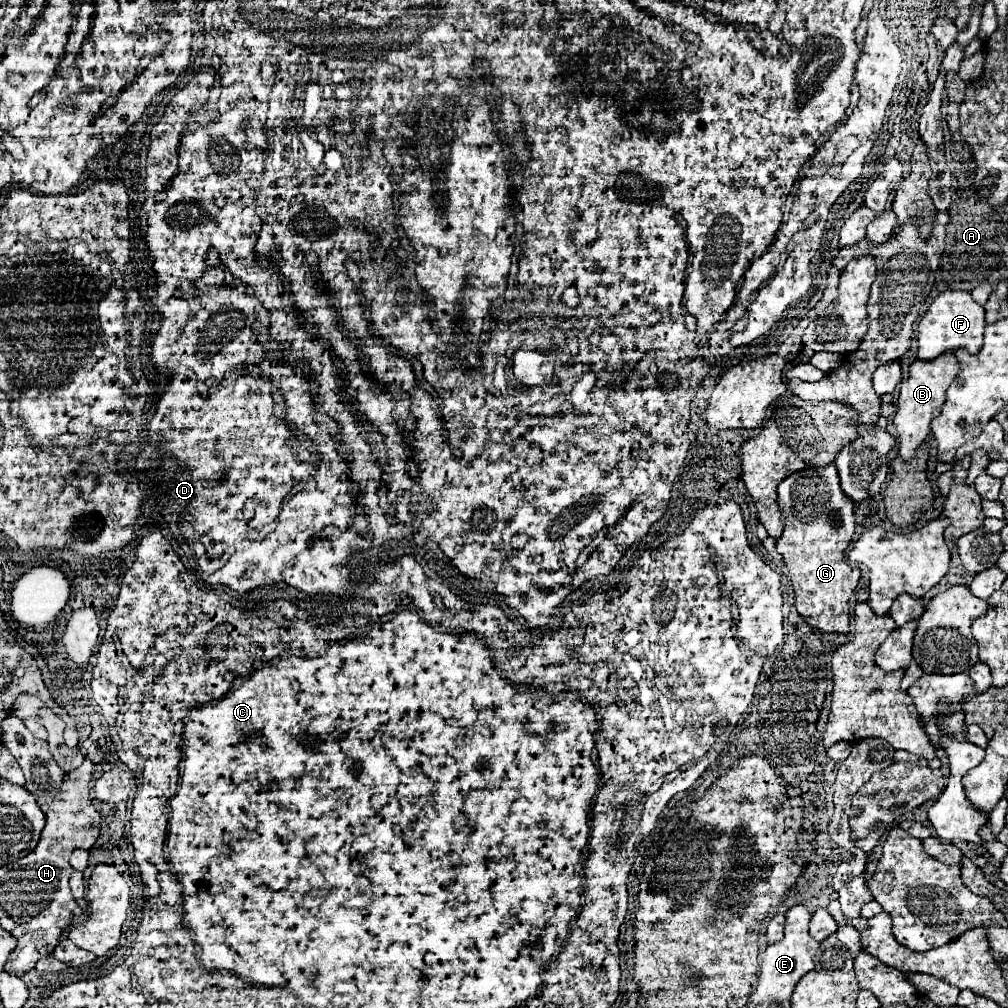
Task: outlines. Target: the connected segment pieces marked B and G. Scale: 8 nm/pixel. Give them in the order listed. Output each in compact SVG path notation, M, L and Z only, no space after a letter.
M946 351L932 361L916 359L910 365L908 377L900 383L900 399L894 415L894 425L898 431L898 453L902 459L908 461L914 455L916 447L928 437L930 421L940 415L940 409L944 405L944 395L958 373L960 373L960 365L956 361L954 351Z
M834 465L820 469L802 469L790 477L786 477L778 485L778 505L782 511L784 533L776 543L778 553L784 555L784 565L790 573L790 581L796 595L796 609L800 617L820 633L848 633L850 625L850 597L860 581L860 569L850 567L846 557L846 549L854 537L856 521L854 521L854 503L840 493L840 479Z

